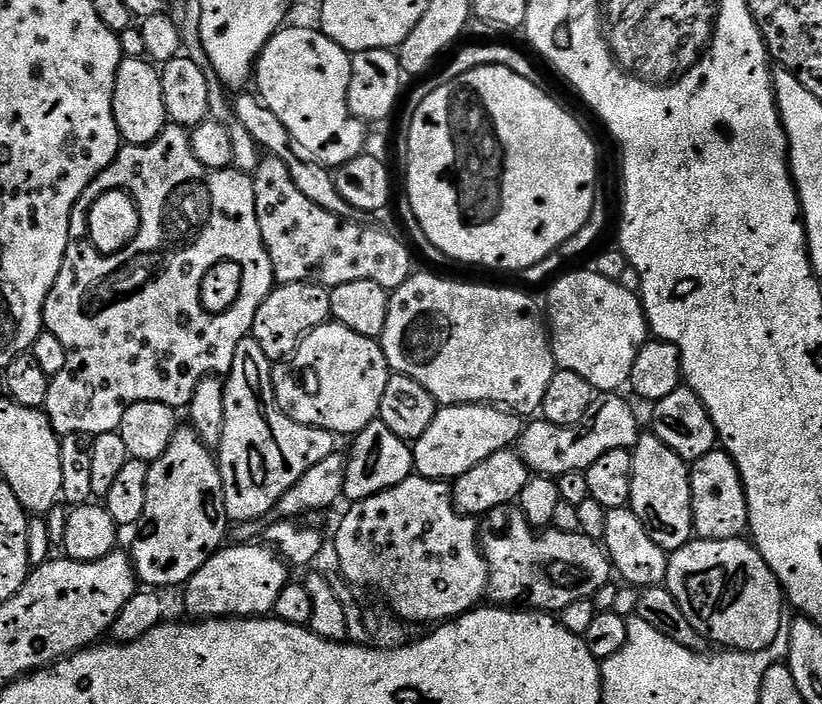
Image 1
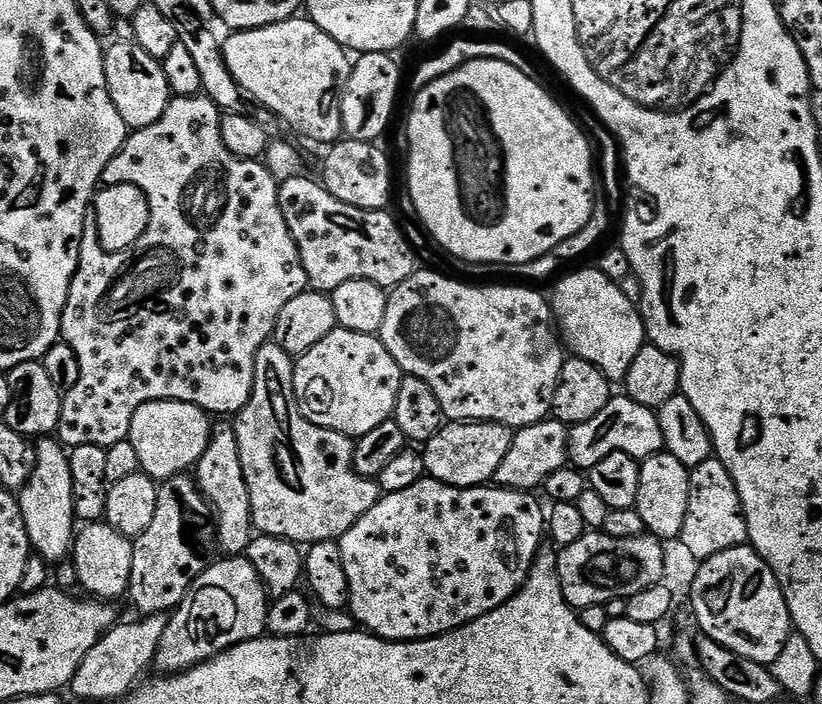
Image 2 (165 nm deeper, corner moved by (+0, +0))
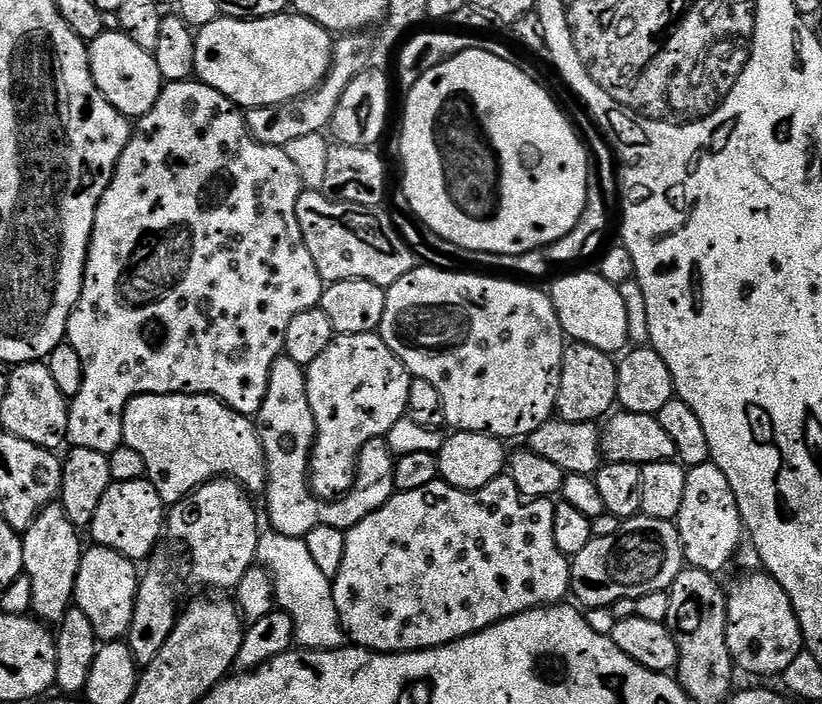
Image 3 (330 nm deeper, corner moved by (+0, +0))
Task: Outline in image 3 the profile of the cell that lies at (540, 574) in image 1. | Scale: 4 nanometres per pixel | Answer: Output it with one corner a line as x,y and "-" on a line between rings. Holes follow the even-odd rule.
643,514
625,520
620,525
618,534
610,534
610,538
592,537
590,546
585,546
578,555
571,557
572,570
571,595
581,600
585,609
607,608
616,606
619,600
634,602
642,594
651,592
668,592
678,574
686,567
680,532
671,520
659,520

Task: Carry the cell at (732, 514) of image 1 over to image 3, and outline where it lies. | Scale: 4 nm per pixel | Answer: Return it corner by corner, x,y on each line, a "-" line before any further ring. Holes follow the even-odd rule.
711,462
687,469
686,494
682,498
682,510
676,515
674,523
680,532
687,567
713,574
720,574
735,558
740,539
743,541
746,536
744,519
738,510
734,490
730,482
726,482
726,474
722,474
722,470
718,470
718,466

